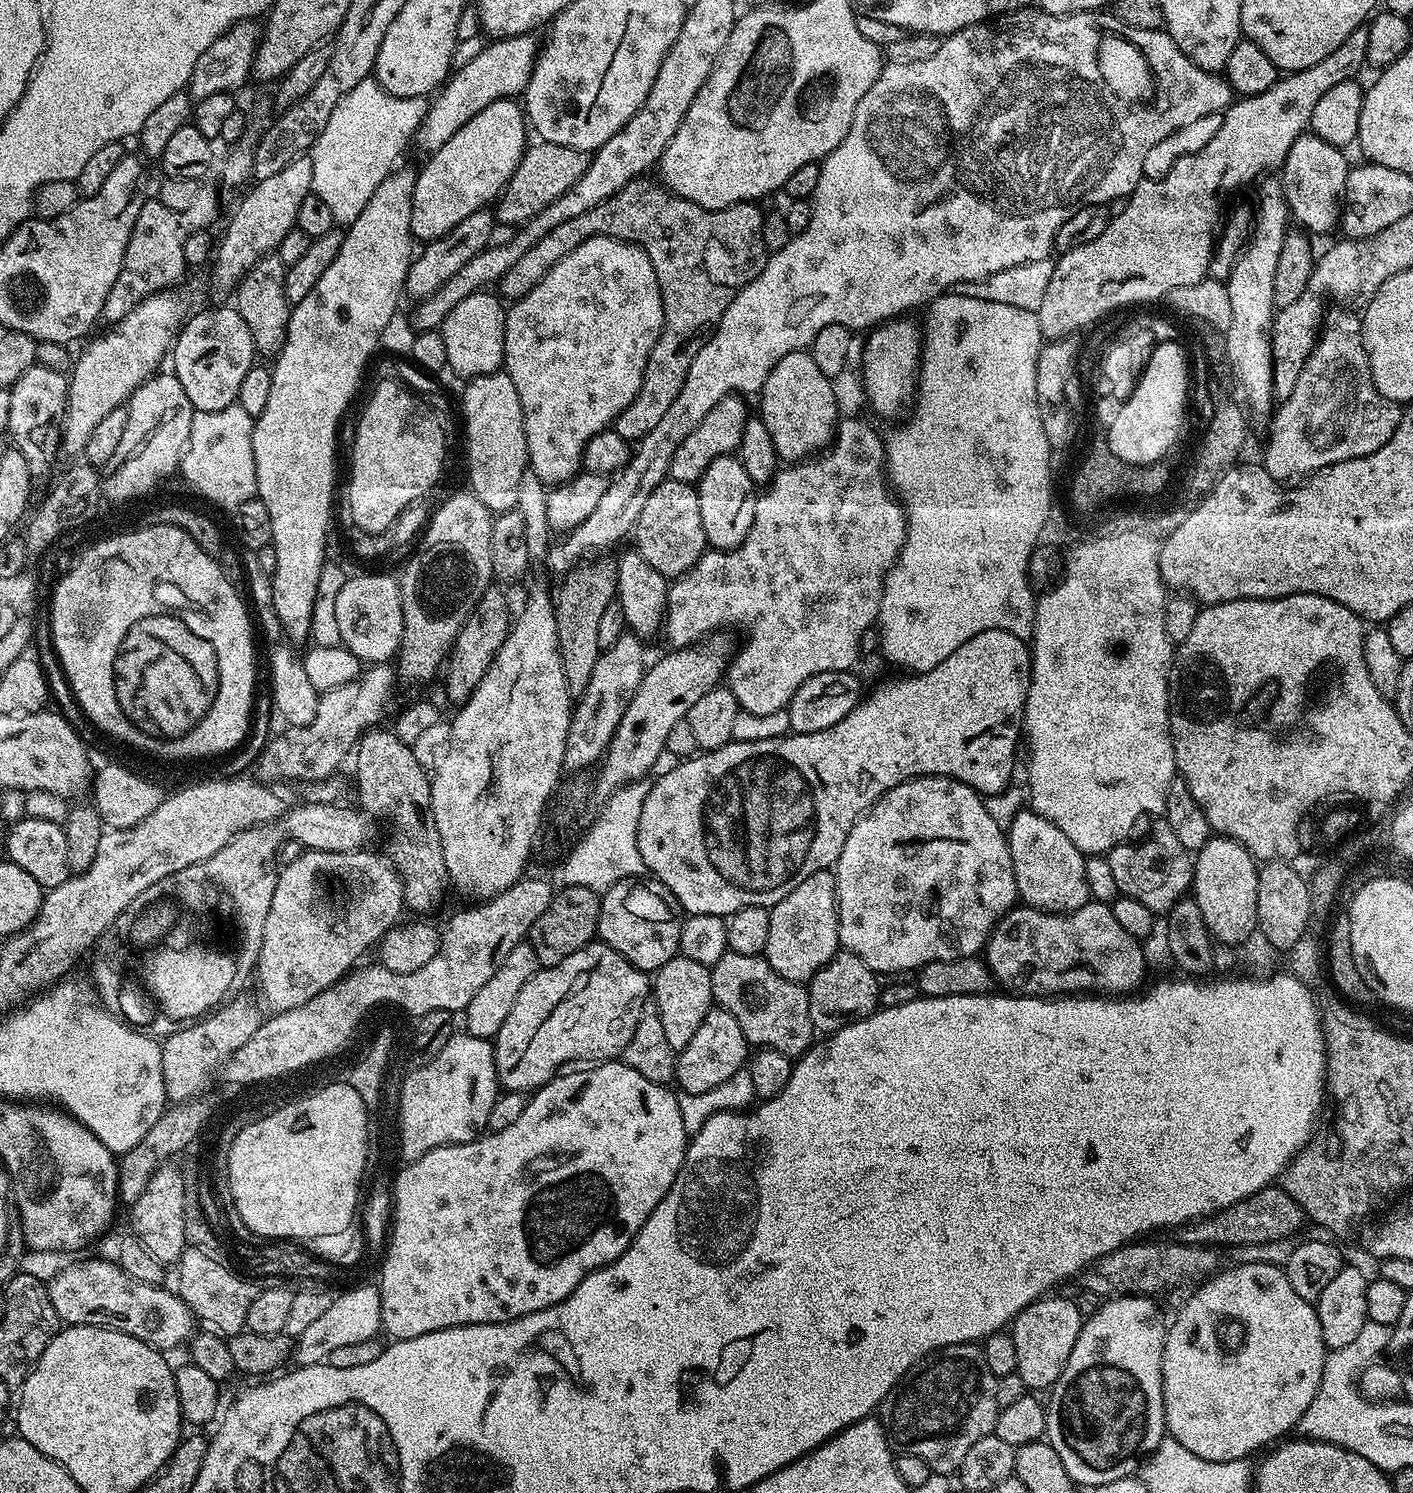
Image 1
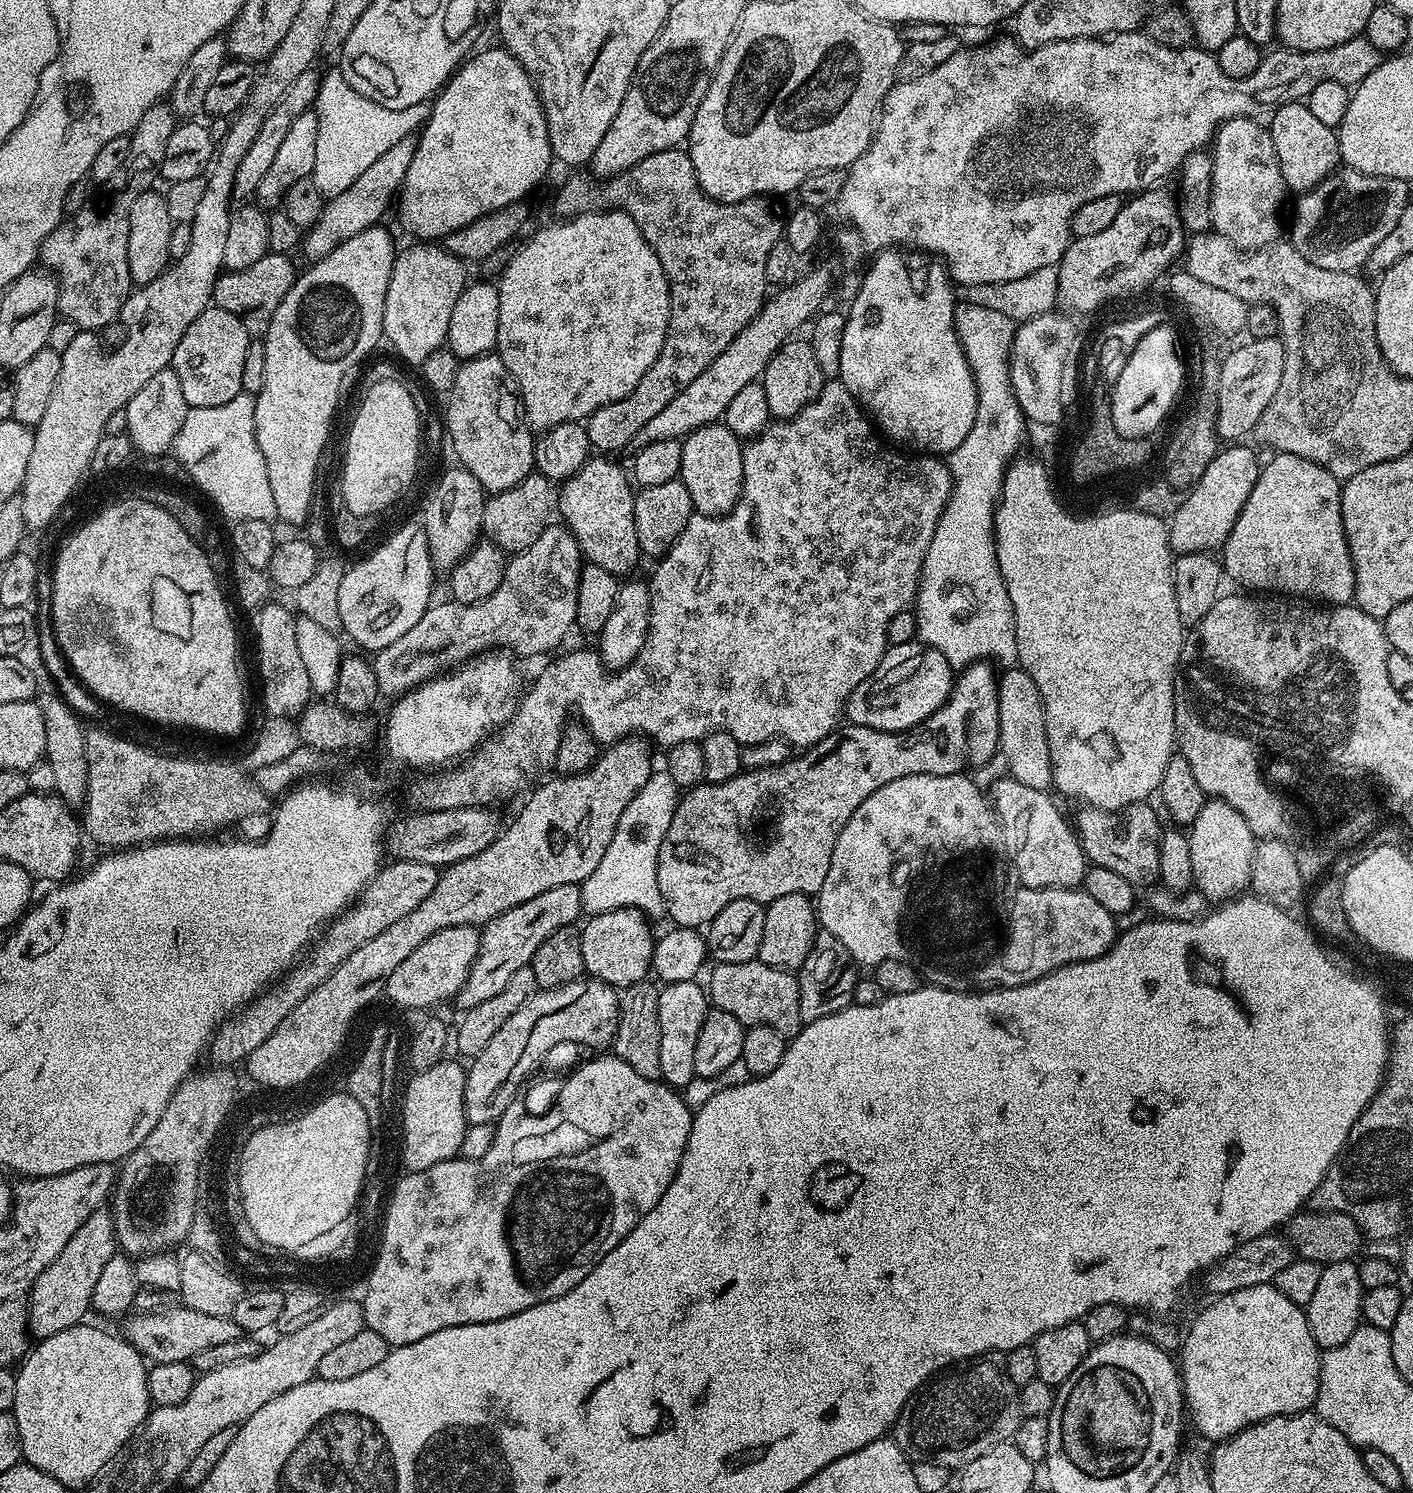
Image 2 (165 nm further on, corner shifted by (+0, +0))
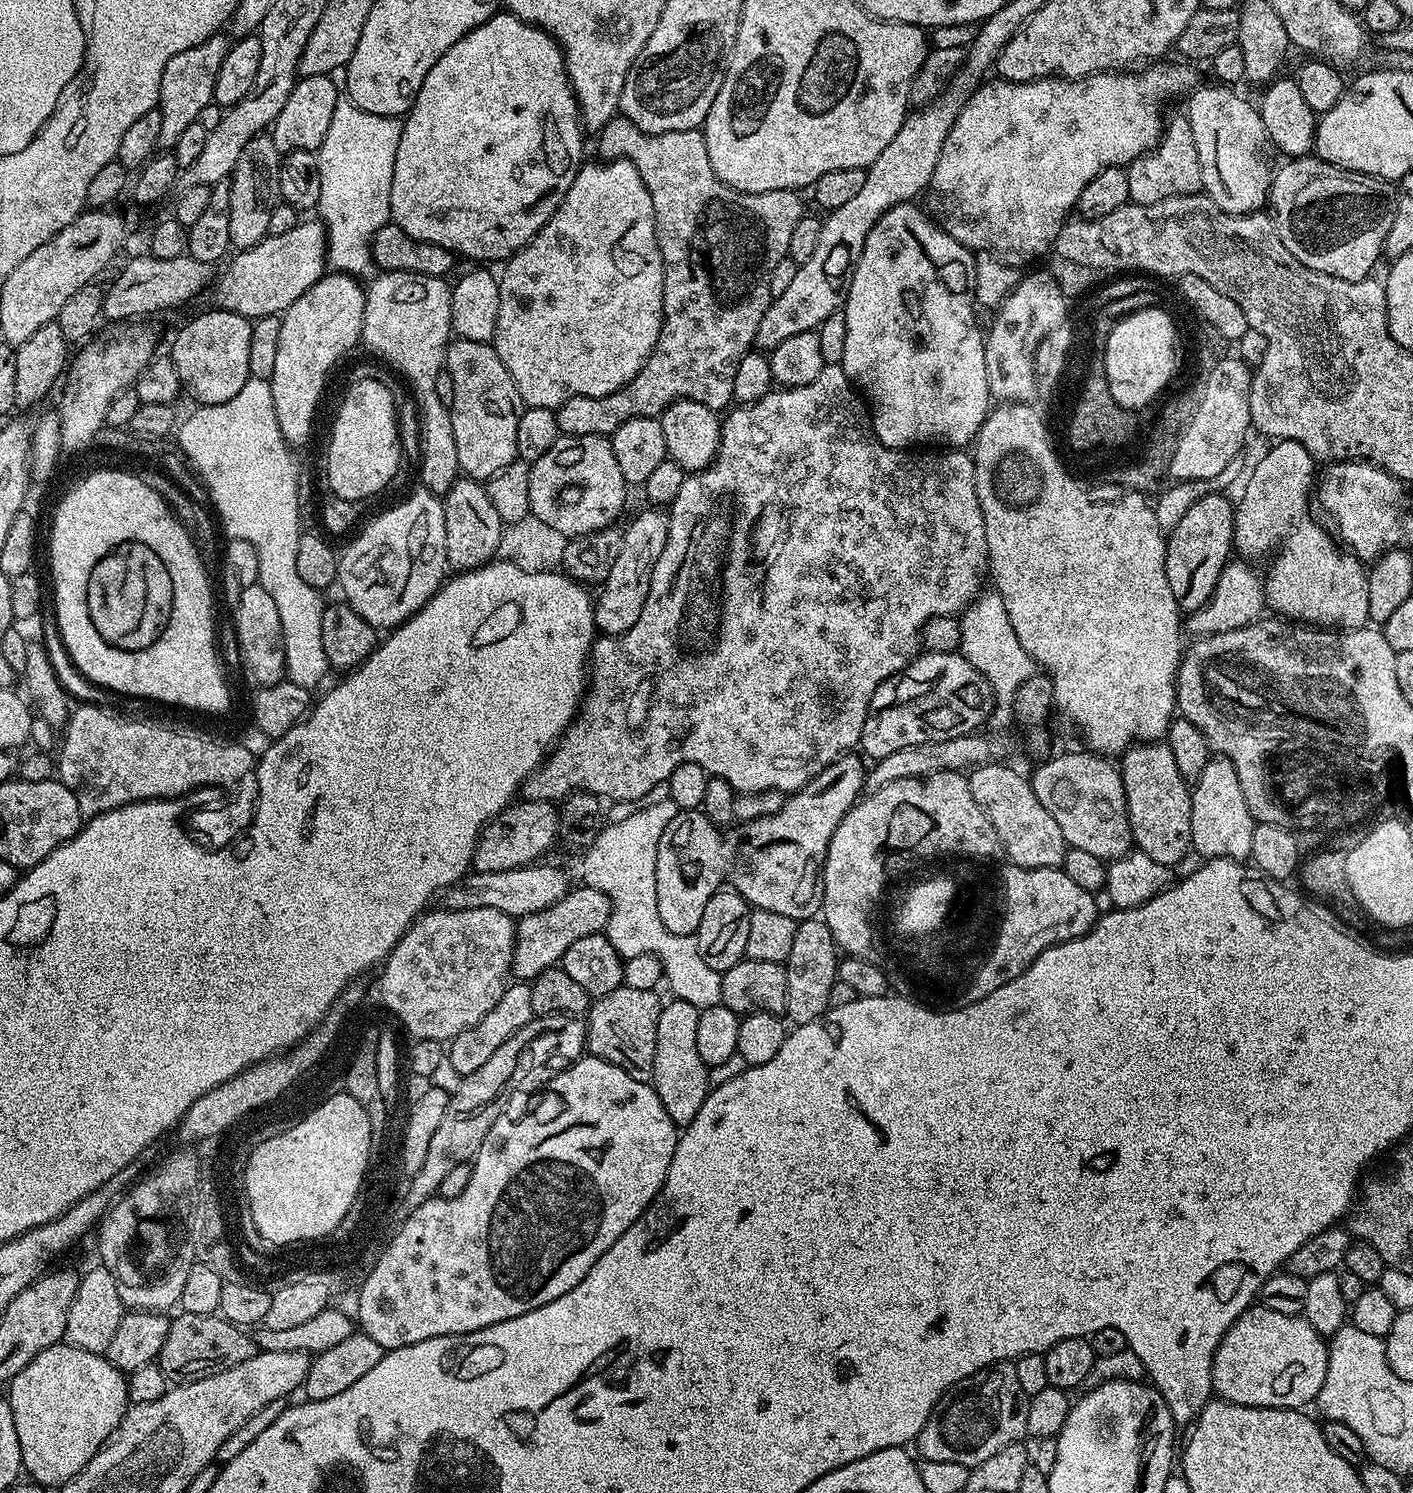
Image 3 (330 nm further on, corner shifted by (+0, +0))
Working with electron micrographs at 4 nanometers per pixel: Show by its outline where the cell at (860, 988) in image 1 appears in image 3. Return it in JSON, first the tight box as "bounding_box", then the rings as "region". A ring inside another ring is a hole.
{"bounding_box":[784,918,838,1025],"region":[[[813,918],[797,923],[790,954],[784,961],[786,1006],[784,1012],[793,1025],[814,1022],[830,1007],[830,990],[838,979],[838,949],[823,919]]]}

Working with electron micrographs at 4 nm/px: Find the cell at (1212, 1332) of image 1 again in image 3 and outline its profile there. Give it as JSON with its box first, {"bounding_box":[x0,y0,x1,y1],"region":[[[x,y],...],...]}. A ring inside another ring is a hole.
{"bounding_box":[1212,1306,1328,1409],"region":[[[1263,1306],[1247,1308],[1226,1330],[1212,1363],[1212,1387],[1215,1395],[1232,1404],[1241,1404],[1251,1408],[1295,1408],[1303,1409],[1319,1397],[1322,1382],[1326,1378],[1328,1346],[1325,1337],[1310,1326],[1303,1315],[1291,1316],[1278,1314]]]}

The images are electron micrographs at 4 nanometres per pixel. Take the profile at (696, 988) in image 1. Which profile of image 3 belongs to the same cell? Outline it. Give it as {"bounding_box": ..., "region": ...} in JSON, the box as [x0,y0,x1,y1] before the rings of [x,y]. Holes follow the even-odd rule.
{"bounding_box":[652,999,710,1126],"region":[[[669,999],[661,1007],[658,1014],[658,1038],[654,1050],[654,1066],[652,1067],[652,1089],[662,1098],[662,1106],[666,1106],[666,1114],[677,1126],[686,1126],[702,1110],[702,1102],[706,1102],[710,1091],[708,1082],[708,1065],[698,1058],[698,1018],[700,1009],[690,1002]]]}

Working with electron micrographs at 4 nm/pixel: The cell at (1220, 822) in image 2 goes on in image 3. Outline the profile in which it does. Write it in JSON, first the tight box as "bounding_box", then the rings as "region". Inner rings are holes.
{"bounding_box":[1190,755,1254,862],"region":[[[1217,755],[1206,762],[1206,770],[1190,788],[1192,809],[1190,810],[1190,830],[1192,848],[1200,858],[1231,858],[1244,862],[1252,855],[1250,838],[1254,821],[1246,806],[1244,797],[1246,785],[1238,782],[1238,773],[1225,756]]]}

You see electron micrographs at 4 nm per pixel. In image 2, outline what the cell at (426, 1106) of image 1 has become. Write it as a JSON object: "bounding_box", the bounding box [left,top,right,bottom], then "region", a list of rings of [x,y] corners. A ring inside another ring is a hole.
{"bounding_box":[402,1058,469,1172],"region":[[[444,1058],[425,1072],[417,1072],[412,1076],[408,1088],[403,1089],[402,1096],[408,1099],[407,1107],[407,1171],[417,1172],[426,1170],[438,1162],[446,1162],[453,1159],[459,1153],[462,1146],[462,1138],[466,1134],[469,1123],[464,1113],[464,1077],[466,1075],[465,1065],[458,1063],[455,1059]]]}

